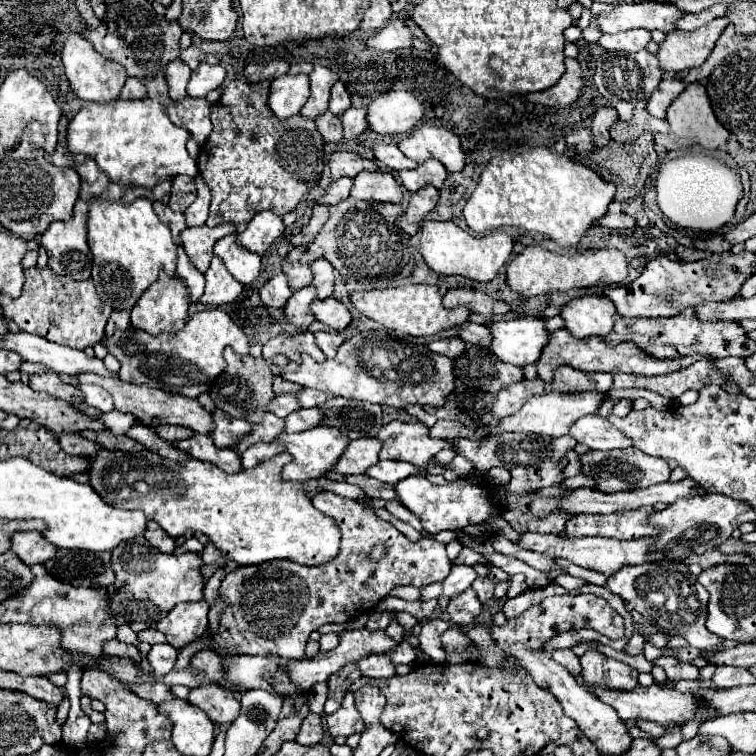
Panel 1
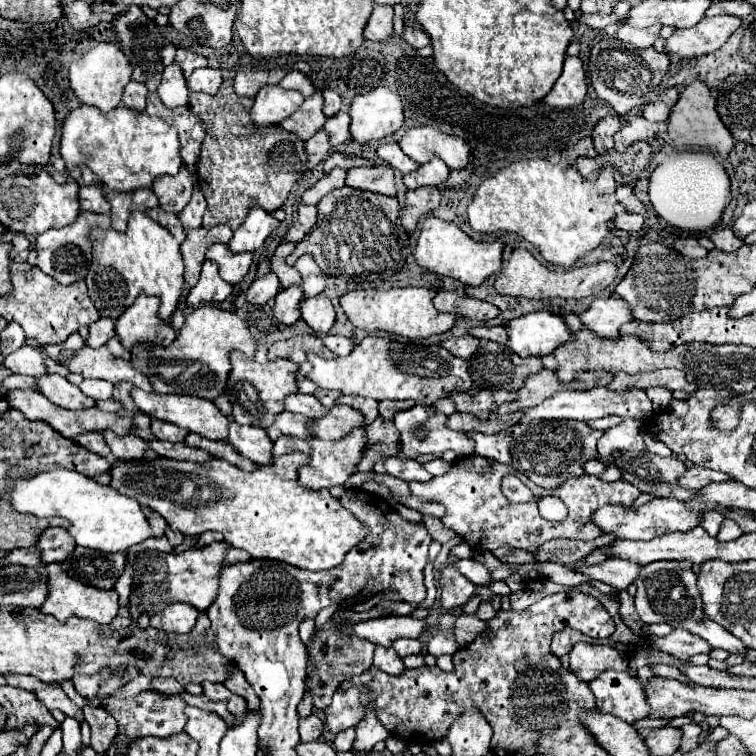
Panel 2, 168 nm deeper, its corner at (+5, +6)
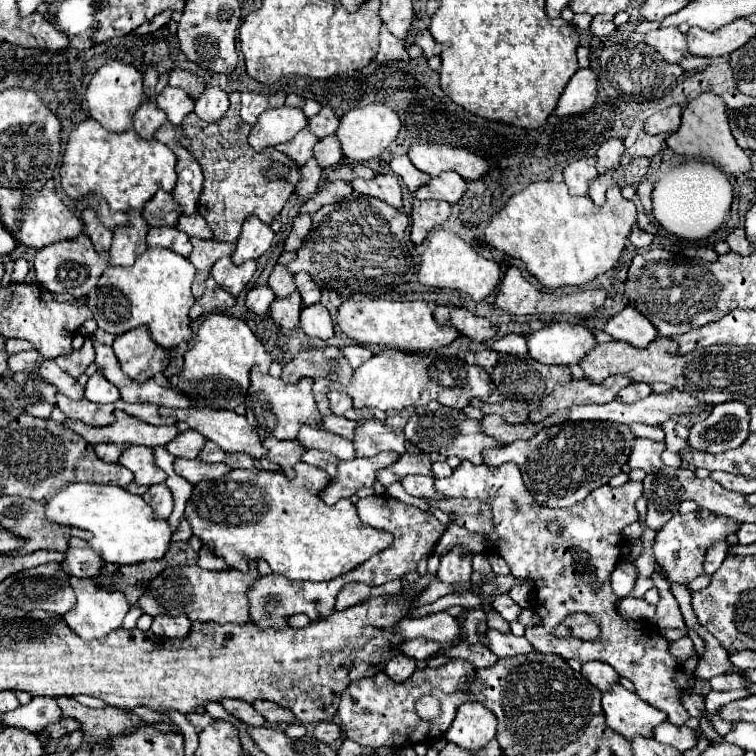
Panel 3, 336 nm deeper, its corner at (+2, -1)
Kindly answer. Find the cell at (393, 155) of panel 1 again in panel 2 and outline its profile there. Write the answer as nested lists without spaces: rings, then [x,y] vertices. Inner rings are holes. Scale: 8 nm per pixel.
[[[395,142],[381,144],[381,146],[377,148],[377,154],[379,154],[379,158],[383,158],[391,168],[399,170],[401,174],[409,174],[409,172],[413,172],[413,170],[419,168],[419,164],[413,162],[409,156],[405,156],[403,150],[399,148],[399,144],[395,144]]]

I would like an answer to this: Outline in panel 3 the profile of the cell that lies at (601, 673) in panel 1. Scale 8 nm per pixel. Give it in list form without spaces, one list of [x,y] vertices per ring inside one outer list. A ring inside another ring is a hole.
[[[620,683],[612,685],[608,693],[602,693],[602,709],[606,723],[626,739],[632,739],[632,735],[652,737],[654,727],[666,721],[664,711],[652,709],[636,693],[624,689]]]

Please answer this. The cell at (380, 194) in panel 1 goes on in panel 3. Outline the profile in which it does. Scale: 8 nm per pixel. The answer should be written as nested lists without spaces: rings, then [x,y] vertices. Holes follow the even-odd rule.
[[[376,175],[370,181],[354,179],[350,185],[356,193],[378,197],[392,207],[402,207],[402,187],[396,175]]]

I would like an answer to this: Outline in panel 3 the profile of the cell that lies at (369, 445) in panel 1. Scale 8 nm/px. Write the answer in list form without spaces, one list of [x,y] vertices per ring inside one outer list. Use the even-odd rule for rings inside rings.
[[[408,443],[406,453],[400,455],[398,461],[394,461],[388,469],[380,469],[380,473],[376,473],[376,479],[378,479],[384,487],[388,487],[390,483],[400,481],[404,475],[410,475],[410,473],[418,473],[418,475],[432,475],[428,455],[420,453],[418,447],[412,447],[412,445]]]

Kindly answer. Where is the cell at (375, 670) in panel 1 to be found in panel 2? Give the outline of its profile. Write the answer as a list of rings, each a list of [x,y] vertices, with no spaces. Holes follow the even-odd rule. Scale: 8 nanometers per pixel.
[[[377,646],[377,648],[375,648],[375,660],[373,660],[373,664],[375,664],[379,670],[391,674],[391,676],[399,676],[399,674],[405,670],[405,664],[403,664],[403,660],[395,654],[395,650],[393,650],[393,648],[385,648],[385,646]]]

